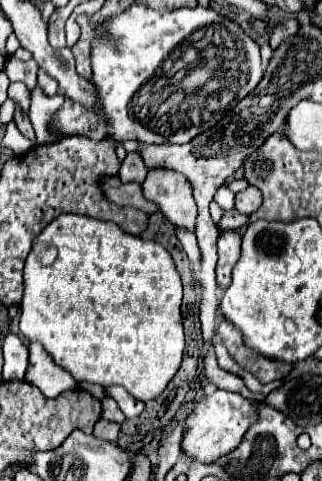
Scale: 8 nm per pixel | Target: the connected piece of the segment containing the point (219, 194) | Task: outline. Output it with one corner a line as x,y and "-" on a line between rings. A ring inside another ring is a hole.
222,185
222,187
216,191
214,201
216,201
224,211
228,211
228,209
234,207
234,193
232,193
226,185

